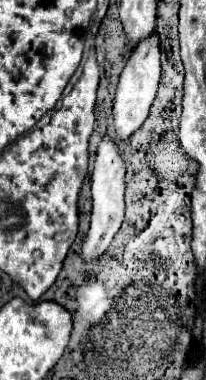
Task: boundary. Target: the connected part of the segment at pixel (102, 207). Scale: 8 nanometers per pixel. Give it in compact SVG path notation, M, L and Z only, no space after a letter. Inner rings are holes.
M102 138L98 144L96 164L92 172L92 222L82 244L82 260L92 262L100 258L108 250L122 222L124 222L124 162L120 158L116 142L110 138Z

